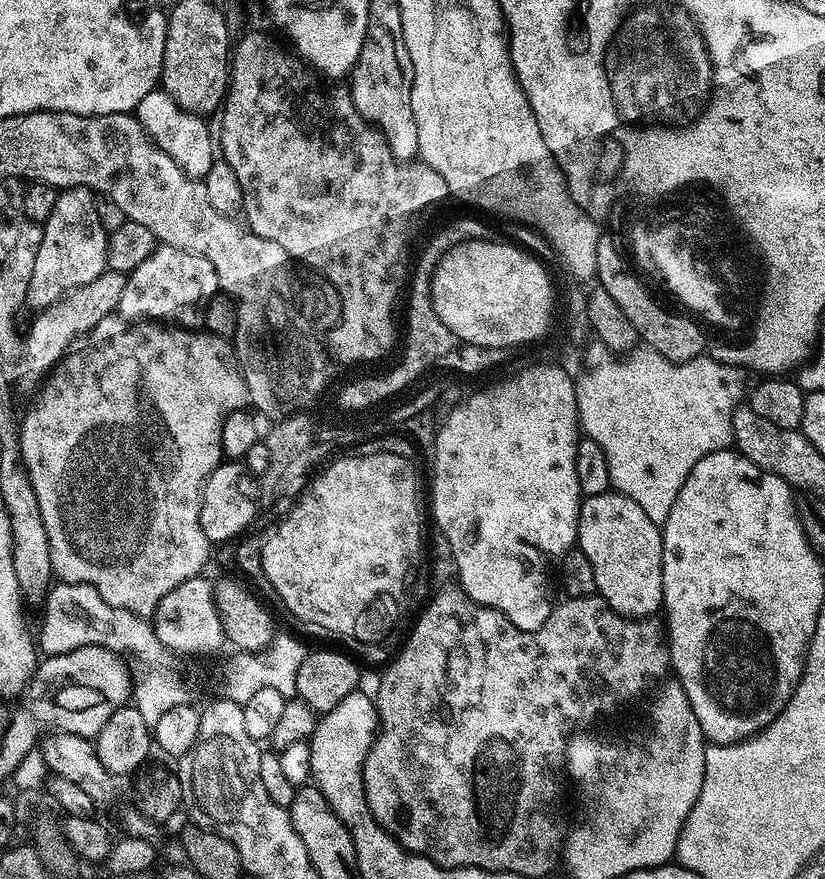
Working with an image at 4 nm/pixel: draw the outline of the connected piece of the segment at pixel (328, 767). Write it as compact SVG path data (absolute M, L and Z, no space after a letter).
M351 692L334 710L325 713L317 721L315 732L308 740L314 784L320 781L320 776L364 776L364 764L375 745L380 719L373 697L363 692Z

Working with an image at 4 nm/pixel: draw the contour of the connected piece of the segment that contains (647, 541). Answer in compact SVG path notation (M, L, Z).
M614 490L585 497L580 505L577 545L591 562L597 593L616 613L643 619L661 609L663 531L633 499Z

